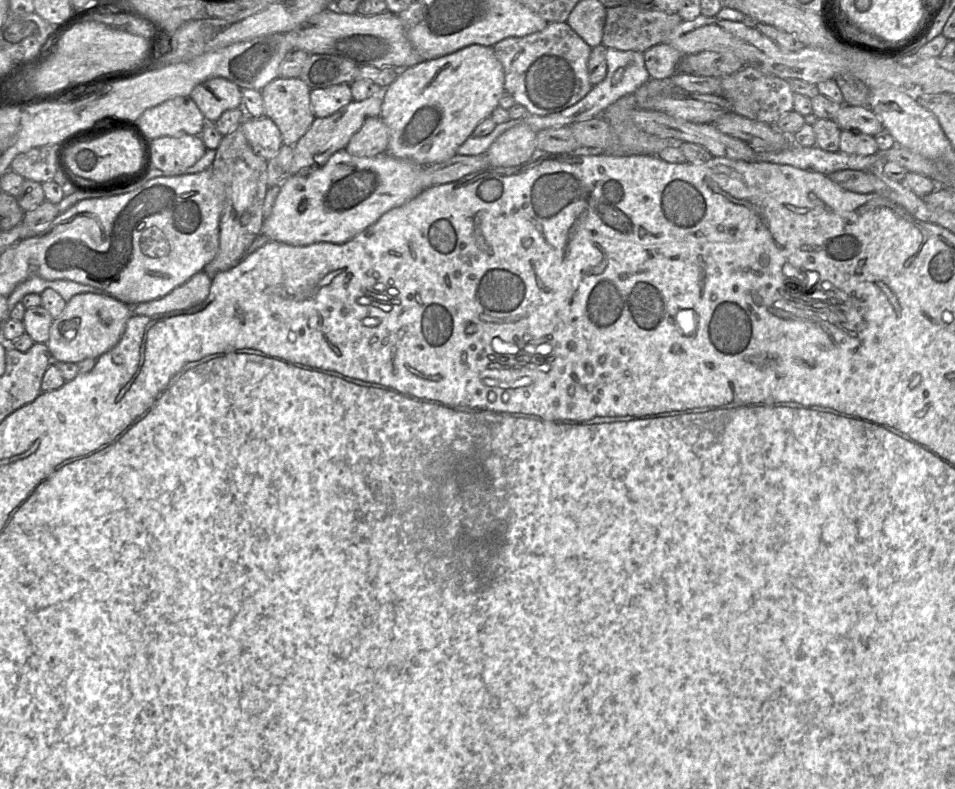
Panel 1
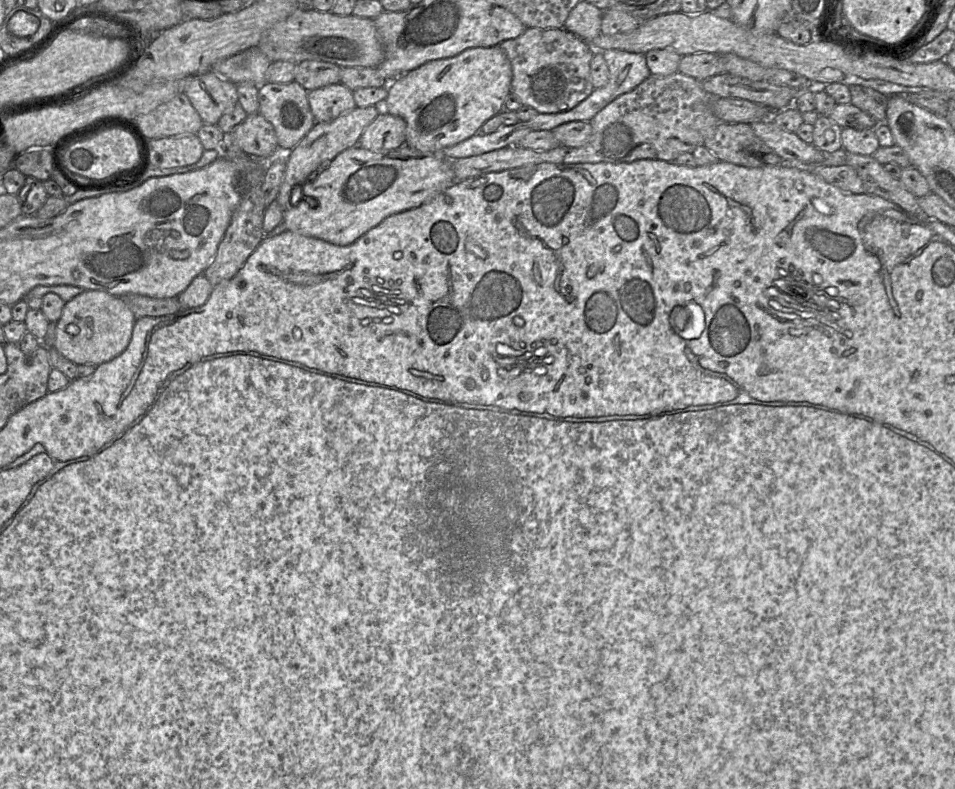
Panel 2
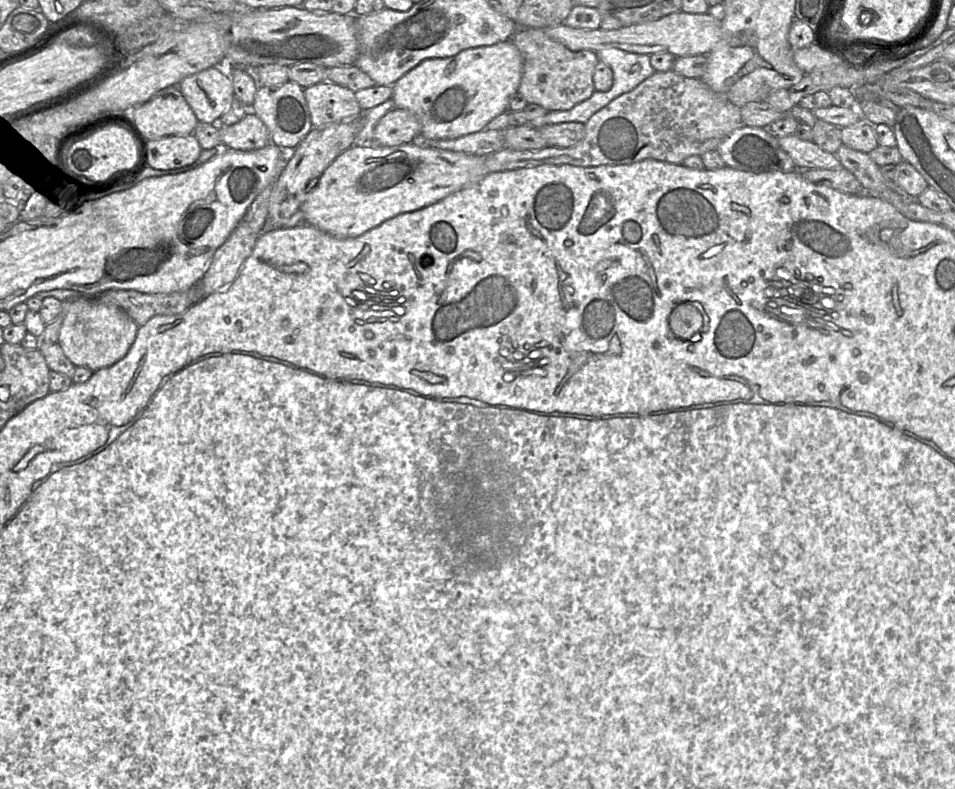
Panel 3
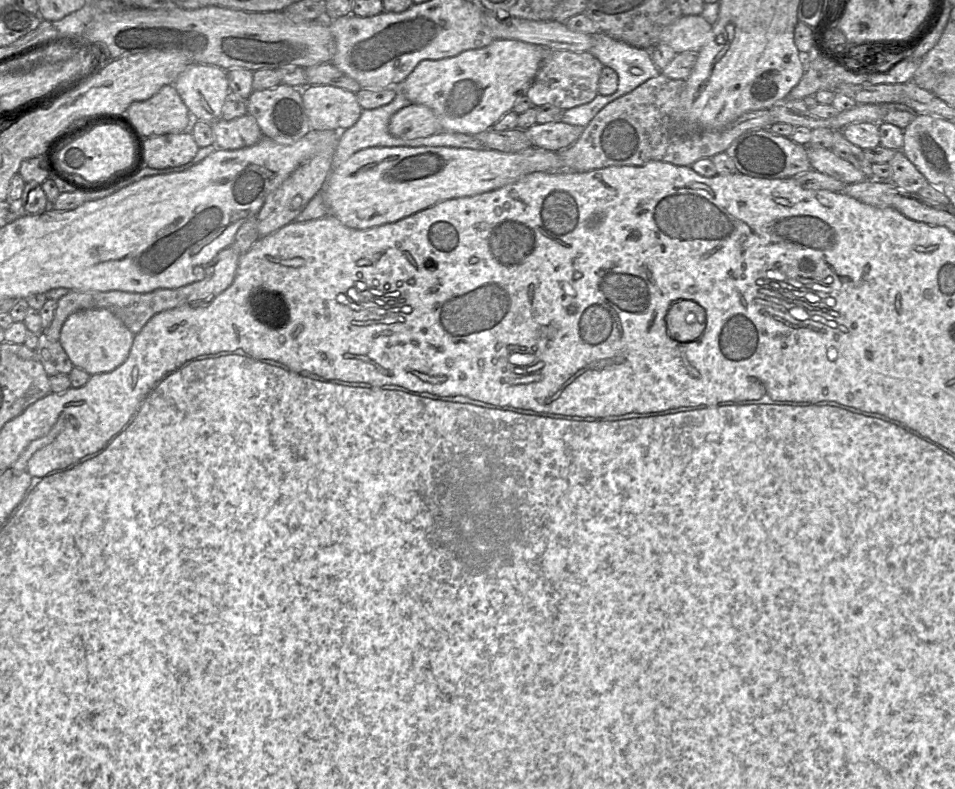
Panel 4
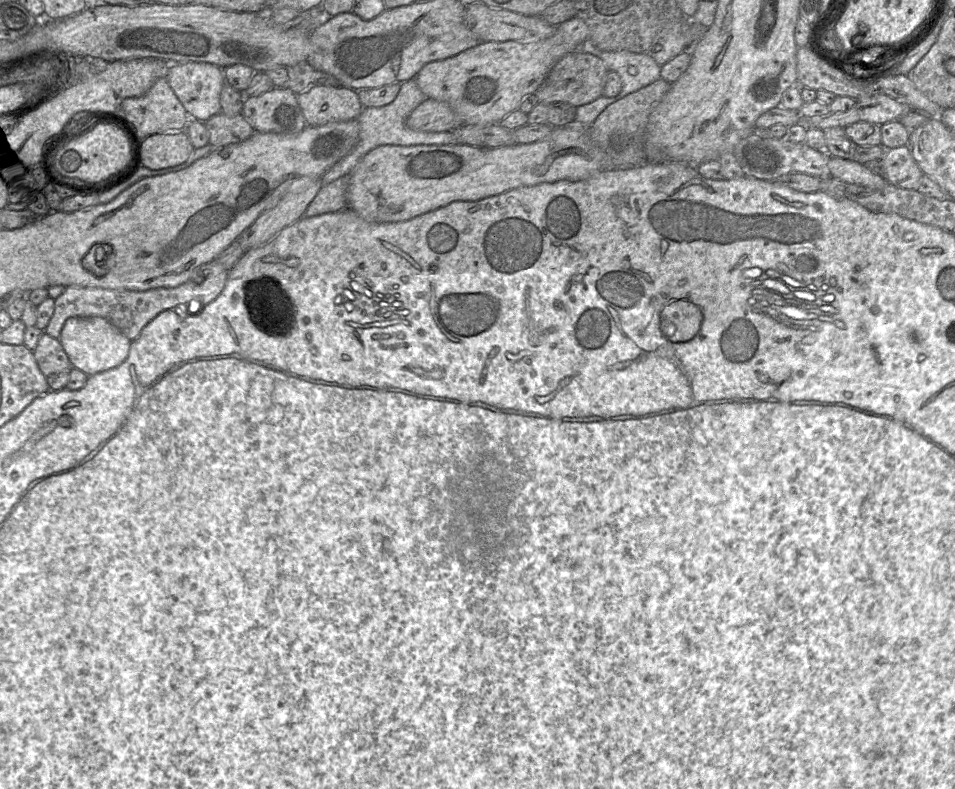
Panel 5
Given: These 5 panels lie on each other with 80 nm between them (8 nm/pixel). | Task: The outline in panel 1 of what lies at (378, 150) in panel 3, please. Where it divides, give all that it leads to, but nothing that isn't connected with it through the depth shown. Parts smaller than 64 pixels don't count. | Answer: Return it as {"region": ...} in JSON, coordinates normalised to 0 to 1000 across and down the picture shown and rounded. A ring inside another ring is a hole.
{"region":[[[361,189],[337,209],[320,213],[299,226],[285,267],[276,278],[273,297],[283,305],[323,312],[330,308],[360,309],[395,281],[404,269],[423,260],[443,241],[440,208],[406,195],[373,199]]]}

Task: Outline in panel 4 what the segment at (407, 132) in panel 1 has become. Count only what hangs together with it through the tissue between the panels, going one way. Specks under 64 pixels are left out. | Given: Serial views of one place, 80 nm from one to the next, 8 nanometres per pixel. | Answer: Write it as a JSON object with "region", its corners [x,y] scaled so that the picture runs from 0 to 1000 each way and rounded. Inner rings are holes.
{"region":[[[517,49],[508,60],[491,62],[475,72],[442,76],[420,105],[418,114],[430,132],[450,137],[460,151],[463,167],[496,171],[514,163],[531,142],[536,141],[546,123],[551,122],[570,74],[569,58],[539,49]]]}

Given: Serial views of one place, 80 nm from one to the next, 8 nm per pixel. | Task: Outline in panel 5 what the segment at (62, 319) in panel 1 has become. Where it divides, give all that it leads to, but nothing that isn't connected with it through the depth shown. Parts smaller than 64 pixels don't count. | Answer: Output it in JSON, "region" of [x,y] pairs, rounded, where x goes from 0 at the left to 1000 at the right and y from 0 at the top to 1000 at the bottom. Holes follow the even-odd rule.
{"region":[[[74,402],[69,406],[63,428],[74,464],[97,477],[128,461],[134,452],[137,431],[107,402]]]}

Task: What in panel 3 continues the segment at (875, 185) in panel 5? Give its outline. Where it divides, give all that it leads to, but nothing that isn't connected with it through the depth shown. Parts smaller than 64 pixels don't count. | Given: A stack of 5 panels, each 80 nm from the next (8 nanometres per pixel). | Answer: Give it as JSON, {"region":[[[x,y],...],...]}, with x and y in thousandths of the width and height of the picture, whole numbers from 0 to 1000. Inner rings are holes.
{"region":[[[830,170],[815,175],[815,180],[836,215],[884,213],[874,195],[861,190],[851,179],[839,177]]]}

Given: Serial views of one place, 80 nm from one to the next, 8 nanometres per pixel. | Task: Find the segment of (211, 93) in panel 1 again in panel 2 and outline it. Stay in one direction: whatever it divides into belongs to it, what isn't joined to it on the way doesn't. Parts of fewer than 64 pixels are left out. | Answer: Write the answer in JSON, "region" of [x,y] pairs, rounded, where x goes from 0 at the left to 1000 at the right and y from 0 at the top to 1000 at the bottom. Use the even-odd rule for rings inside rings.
{"region":[[[223,90],[195,100],[192,118],[207,142],[213,157],[227,158],[230,148],[249,132],[247,108]]]}

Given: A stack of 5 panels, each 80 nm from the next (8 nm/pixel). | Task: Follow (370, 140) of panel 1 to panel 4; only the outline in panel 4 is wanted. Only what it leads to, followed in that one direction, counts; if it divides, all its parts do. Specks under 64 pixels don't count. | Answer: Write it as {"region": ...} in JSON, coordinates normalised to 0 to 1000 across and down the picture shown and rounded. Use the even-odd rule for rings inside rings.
{"region":[[[429,132],[409,148],[406,166],[414,174],[435,176],[461,169],[463,161],[450,137],[442,132]]]}

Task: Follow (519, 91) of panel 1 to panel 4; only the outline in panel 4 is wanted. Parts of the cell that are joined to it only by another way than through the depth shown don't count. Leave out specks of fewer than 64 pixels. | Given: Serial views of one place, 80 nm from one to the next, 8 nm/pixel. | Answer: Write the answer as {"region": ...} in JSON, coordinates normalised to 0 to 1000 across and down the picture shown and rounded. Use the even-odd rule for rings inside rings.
{"region":[[[571,62],[571,74],[551,122],[560,136],[574,132],[590,141],[617,131],[627,119],[626,105],[631,85],[632,82],[616,65],[602,67]]]}

